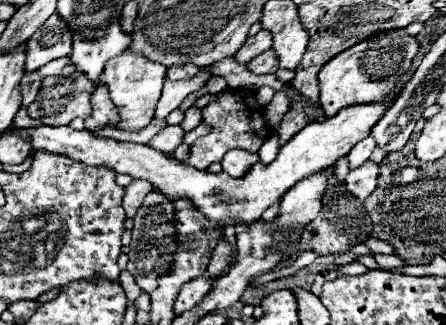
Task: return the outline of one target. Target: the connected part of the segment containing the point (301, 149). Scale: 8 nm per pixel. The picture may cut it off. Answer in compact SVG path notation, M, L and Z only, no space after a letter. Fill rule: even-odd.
M404 83L384 99L384 103L378 105L364 105L364 107L346 107L340 111L340 115L334 115L332 119L324 121L314 121L306 125L298 135L294 135L278 153L278 157L266 167L262 163L256 163L246 177L242 179L232 179L228 173L208 173L208 171L196 171L194 167L184 165L182 161L170 159L164 153L152 149L150 145L140 145L140 143L120 143L116 139L108 137L98 137L90 131L76 131L72 127L48 127L48 125L38 125L30 129L16 129L20 137L28 139L32 143L34 151L48 151L56 155L66 155L70 159L76 159L86 165L108 165L116 173L128 173L130 177L136 179L148 179L154 187L158 187L160 193L168 195L170 199L184 197L196 205L208 219L216 221L222 231L228 223L236 223L242 219L244 223L254 223L260 219L260 215L276 201L284 197L284 193L296 185L302 177L314 175L316 171L322 171L330 165L334 165L340 157L348 155L348 151L364 139L372 127L380 121L380 115L392 105L392 99L400 95L404 89Z

